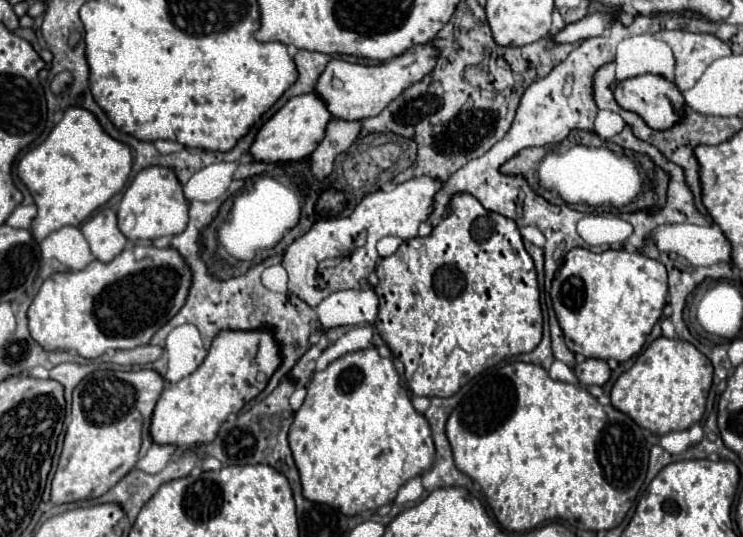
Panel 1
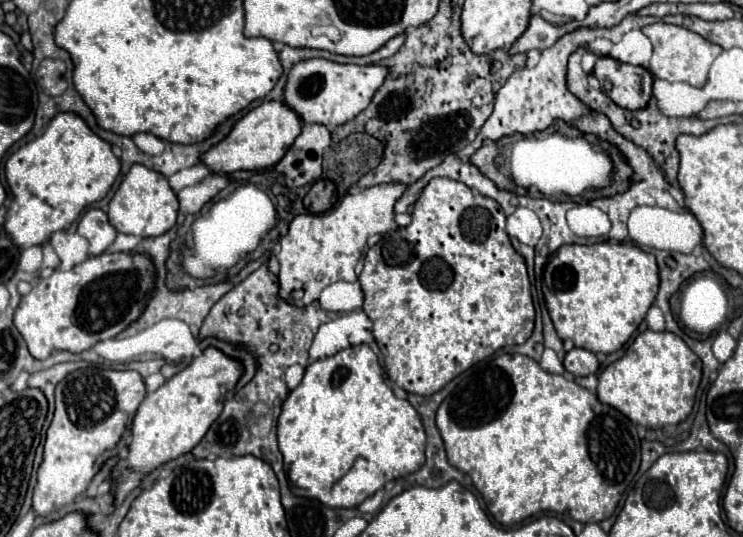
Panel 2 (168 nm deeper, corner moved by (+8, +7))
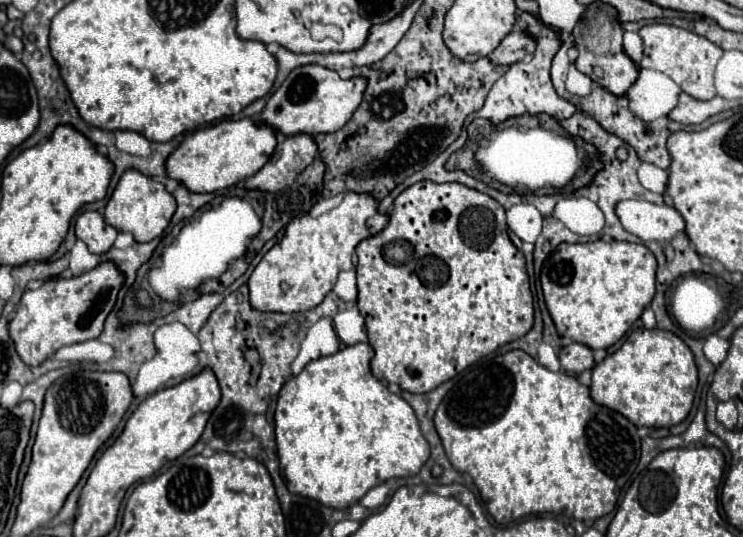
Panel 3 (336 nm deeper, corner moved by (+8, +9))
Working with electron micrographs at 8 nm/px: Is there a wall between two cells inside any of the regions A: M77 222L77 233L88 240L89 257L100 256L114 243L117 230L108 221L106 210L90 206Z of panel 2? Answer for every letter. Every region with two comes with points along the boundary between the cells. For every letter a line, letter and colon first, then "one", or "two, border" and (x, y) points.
A: one

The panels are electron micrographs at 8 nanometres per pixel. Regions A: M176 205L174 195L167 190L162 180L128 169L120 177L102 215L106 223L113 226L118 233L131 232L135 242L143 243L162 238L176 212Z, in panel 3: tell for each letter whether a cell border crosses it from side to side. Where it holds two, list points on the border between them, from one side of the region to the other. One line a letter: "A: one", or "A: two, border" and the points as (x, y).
A: one

